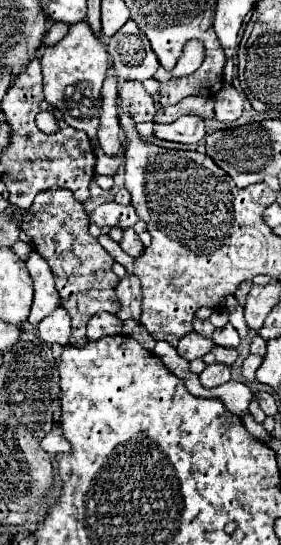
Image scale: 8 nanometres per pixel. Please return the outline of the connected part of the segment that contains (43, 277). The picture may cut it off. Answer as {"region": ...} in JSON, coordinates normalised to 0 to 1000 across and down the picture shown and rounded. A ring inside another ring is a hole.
{"region":[[[114,457],[100,464],[93,490],[121,512],[121,552],[114,552],[114,567],[100,578],[100,593],[135,596],[171,574],[185,574],[185,567],[199,567],[214,560],[214,545],[192,527],[192,512],[185,512],[171,479],[157,472],[142,472],[135,461]]]}

